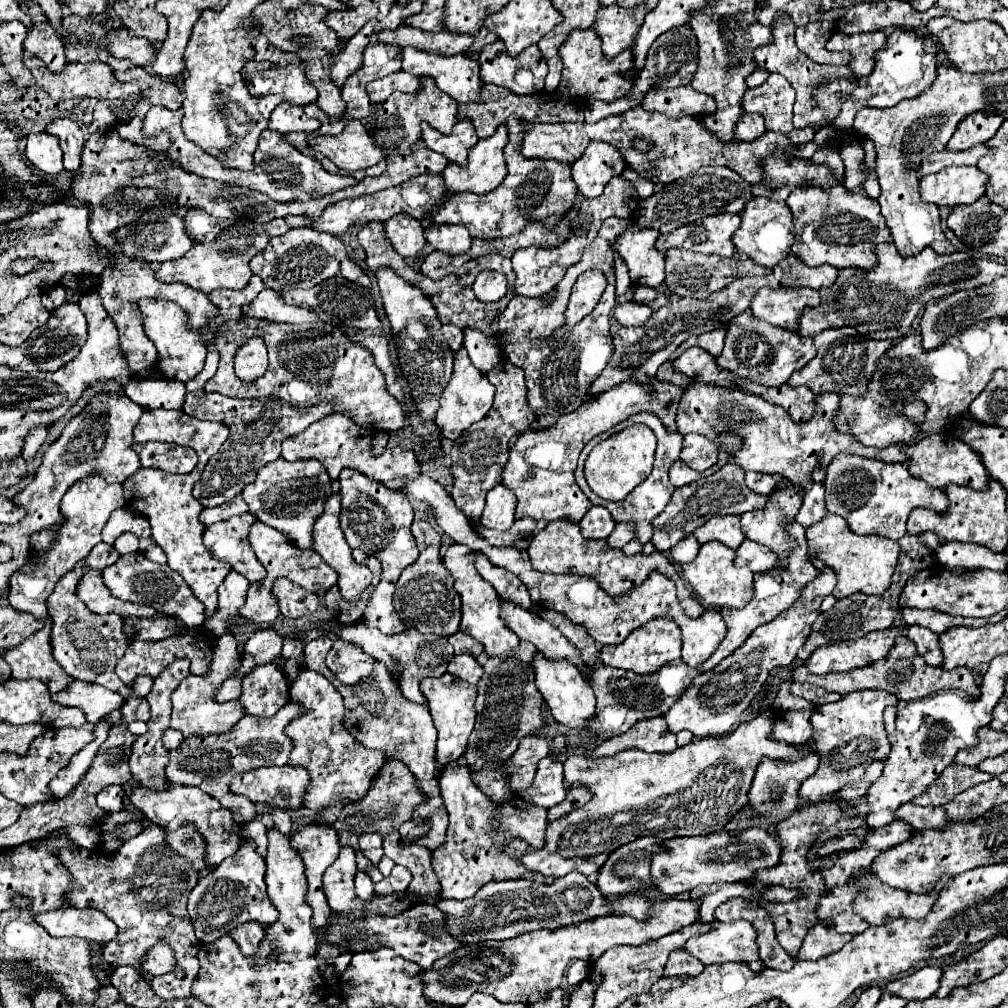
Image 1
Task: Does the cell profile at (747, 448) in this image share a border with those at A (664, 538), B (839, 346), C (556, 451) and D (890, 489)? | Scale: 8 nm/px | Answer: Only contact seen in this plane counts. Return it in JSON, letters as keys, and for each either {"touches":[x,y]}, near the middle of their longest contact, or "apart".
{"A":{"touches":[712,474]},"B":{"touches":[829,392]},"C":{"touches":[675,423]},"D":{"touches":[863,456]}}

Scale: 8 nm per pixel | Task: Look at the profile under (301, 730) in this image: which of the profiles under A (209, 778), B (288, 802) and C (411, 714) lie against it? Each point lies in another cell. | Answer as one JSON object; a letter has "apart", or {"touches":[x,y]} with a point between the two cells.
{"A":{"touches":[287,725]},"B":{"touches":[308,779]},"C":{"touches":[350,732]}}

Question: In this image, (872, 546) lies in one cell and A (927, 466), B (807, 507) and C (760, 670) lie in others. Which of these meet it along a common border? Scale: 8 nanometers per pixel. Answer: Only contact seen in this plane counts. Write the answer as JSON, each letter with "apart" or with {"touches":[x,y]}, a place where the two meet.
{"A":"apart","B":{"touches":[818,521]},"C":{"touches":[830,567]}}

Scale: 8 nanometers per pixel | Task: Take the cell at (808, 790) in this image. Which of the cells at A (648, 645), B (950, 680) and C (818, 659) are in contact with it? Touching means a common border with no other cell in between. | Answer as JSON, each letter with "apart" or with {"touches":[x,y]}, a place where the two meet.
{"A":"apart","B":{"touches":[874,689]},"C":"apart"}

